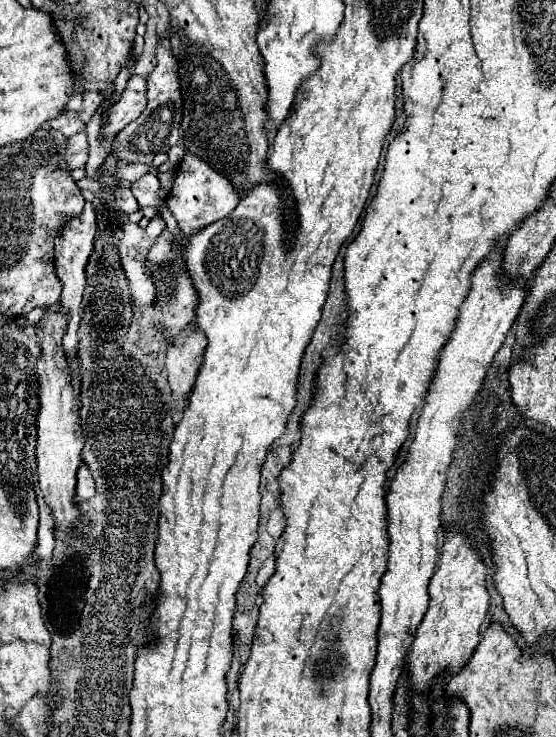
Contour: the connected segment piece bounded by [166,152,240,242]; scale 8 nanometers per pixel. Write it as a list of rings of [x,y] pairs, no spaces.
[[[188,152],[182,158],[182,162],[176,166],[174,186],[172,186],[170,196],[168,196],[166,202],[168,202],[168,208],[170,208],[172,216],[178,222],[178,240],[186,242],[190,236],[194,236],[194,232],[200,232],[208,224],[228,216],[234,210],[234,206],[238,206],[240,192],[214,166],[210,166],[206,160],[198,158],[196,154]]]

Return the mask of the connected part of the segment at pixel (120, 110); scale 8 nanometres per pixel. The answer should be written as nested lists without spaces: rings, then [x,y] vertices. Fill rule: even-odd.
[[[130,76],[122,98],[108,112],[108,124],[104,130],[106,136],[116,136],[126,124],[142,114],[142,108],[146,108],[146,80],[148,76]]]

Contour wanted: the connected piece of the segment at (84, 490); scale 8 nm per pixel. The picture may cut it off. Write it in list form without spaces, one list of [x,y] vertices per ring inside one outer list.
[[[80,464],[78,468],[78,484],[76,484],[76,496],[78,500],[88,500],[92,498],[96,492],[96,484],[94,484],[94,478],[88,470],[86,464]]]

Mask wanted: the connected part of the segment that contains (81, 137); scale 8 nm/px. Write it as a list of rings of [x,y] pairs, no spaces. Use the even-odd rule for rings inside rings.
[[[78,132],[74,136],[68,138],[68,148],[66,148],[66,156],[62,166],[68,170],[74,168],[84,168],[88,162],[88,136],[86,132]]]

